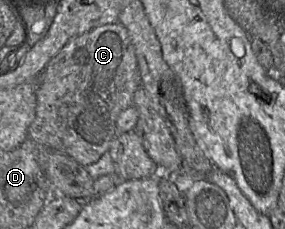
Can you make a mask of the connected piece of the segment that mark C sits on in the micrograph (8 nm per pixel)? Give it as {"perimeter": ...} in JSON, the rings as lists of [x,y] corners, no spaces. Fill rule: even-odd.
{"perimeter":[[[116,22],[71,39],[49,61],[34,84],[36,113],[28,137],[70,156],[84,167],[96,163],[117,137],[118,116],[133,105],[134,93],[142,86],[127,28]]]}

